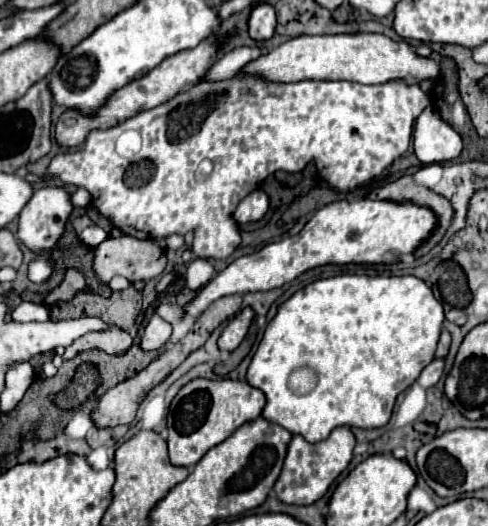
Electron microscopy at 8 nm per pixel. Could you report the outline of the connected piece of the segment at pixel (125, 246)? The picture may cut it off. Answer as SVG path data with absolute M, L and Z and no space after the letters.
M123 235L119 239L107 237L94 250L93 268L99 283L103 283L103 285L109 285L109 281L115 275L127 277L133 283L135 281L149 281L149 279L153 279L153 277L163 273L165 263L167 263L167 259L165 259L165 251L161 247L157 247L153 241L141 241L141 239L133 239L131 241L129 235Z

